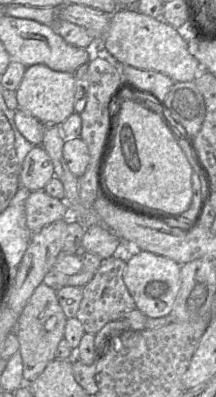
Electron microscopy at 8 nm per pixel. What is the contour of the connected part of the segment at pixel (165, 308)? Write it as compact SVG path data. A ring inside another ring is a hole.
M131 249L126 255L123 281L138 310L148 318L165 317L171 312L181 287L181 265L164 256Z

